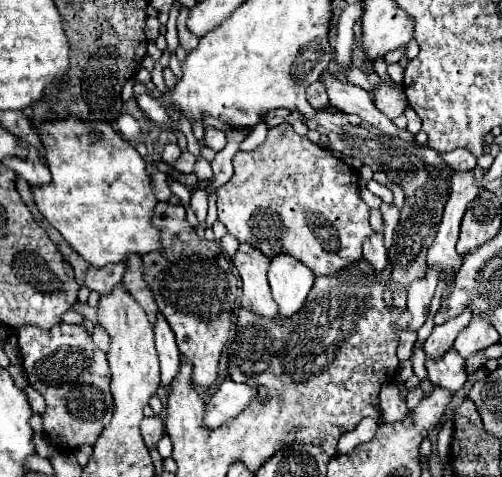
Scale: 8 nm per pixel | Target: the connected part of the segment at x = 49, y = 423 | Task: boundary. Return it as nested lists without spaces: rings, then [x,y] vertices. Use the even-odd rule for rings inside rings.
[[[57,323],[57,327],[53,327],[53,331],[41,331],[41,327],[21,327],[17,331],[17,337],[19,337],[21,361],[23,361],[23,369],[29,379],[29,385],[35,387],[43,395],[45,405],[47,405],[45,413],[41,415],[45,435],[61,451],[69,451],[79,445],[95,445],[101,431],[113,417],[113,395],[109,389],[111,375],[109,375],[107,357],[91,341],[87,327],[85,325],[67,325],[67,323]]]

